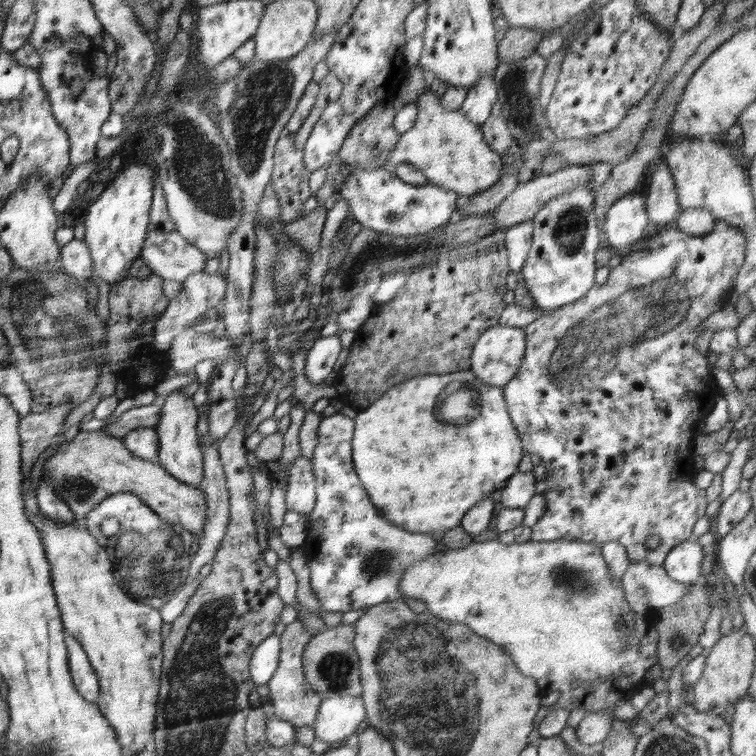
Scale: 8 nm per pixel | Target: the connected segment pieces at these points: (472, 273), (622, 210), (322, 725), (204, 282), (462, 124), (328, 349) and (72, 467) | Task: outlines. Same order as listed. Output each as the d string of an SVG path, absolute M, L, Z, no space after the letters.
M498 231L490 233L484 239L477 241L475 244L461 247L452 251L444 251L440 253L436 261L423 269L411 274L410 278L406 280L406 283L402 285L402 288L398 290L396 297L390 302L378 305L374 313L371 314L368 320L360 327L354 341L349 348L348 358L346 364L337 374L337 378L333 382L337 397L345 406L350 406L357 413L362 412L365 408L368 408L375 400L378 400L385 392L388 392L393 386L402 384L404 381L408 381L424 375L438 375L438 374L451 374L454 372L471 370L471 352L474 343L480 335L499 324L499 318L503 311L507 308L506 302L504 302L504 295L507 292L506 283L511 271L509 270L507 251L505 246L505 232Z
M626 195L620 200L616 200L610 210L606 214L606 220L604 220L604 227L602 232L606 234L606 240L608 245L613 249L630 248L635 250L640 242L644 242L644 238L649 233L649 229L652 228L652 224L649 222L648 215L646 214L647 206L644 203L644 198L640 195Z
M333 693L320 704L313 725L316 739L327 743L348 740L366 718L361 696Z
M200 272L183 280L183 292L177 298L169 300L168 308L165 309L165 312L160 316L158 321L156 321L154 337L154 339L156 339L156 348L161 351L169 352L172 340L174 340L182 330L194 326L196 319L202 316L202 314L209 312L211 309L220 307L225 296L226 285L228 285L228 282L221 277L220 272L217 272L217 274L213 276Z
M422 92L416 100L418 116L412 128L400 135L392 154L382 163L382 169L394 171L396 164L414 164L428 182L452 190L458 195L472 196L494 186L500 179L502 156L484 142L481 125L470 121L461 110L446 110L434 92Z
M338 335L322 337L306 353L304 374L312 384L321 384L331 376L336 360L340 358L342 343Z
M78 431L71 440L62 440L53 457L42 466L42 480L52 484L52 490L66 502L70 511L82 519L112 494L130 492L138 496L163 521L178 523L196 538L202 533L206 521L204 490L192 488L168 474L158 462L134 456L120 437L106 431Z

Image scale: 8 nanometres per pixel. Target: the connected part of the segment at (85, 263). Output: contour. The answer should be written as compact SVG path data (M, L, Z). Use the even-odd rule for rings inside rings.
M73 239L60 250L61 269L76 280L88 280L92 276L90 250L84 240Z

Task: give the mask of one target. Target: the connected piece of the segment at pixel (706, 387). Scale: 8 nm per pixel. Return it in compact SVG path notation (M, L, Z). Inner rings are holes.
M717 221L714 229L708 235L700 236L700 240L690 238L686 242L673 241L672 244L668 244L668 250L662 246L658 250L629 254L626 260L622 260L619 266L611 270L608 280L602 286L594 284L583 298L574 303L555 310L544 310L539 317L524 327L526 333L524 358L519 373L504 386L503 394L506 412L522 440L525 453L538 454L546 467L546 478L540 488L547 503L546 512L536 524L530 527L530 541L550 542L564 539L595 543L599 546L618 542L624 546L630 562L661 565L672 548L691 539L692 529L696 522L705 516L704 511L709 503L706 500L706 492L694 486L697 455L692 449L692 440L695 437L695 432L692 430L696 423L708 416L717 398L718 390L710 372L711 366L706 360L706 352L710 350L709 344L714 331L704 330L698 334L696 327L729 302L730 295L734 291L735 279L745 260L747 245L747 236L743 230L735 228L726 221ZM654 534L659 535L660 544L655 549L649 549L646 546L646 539Z

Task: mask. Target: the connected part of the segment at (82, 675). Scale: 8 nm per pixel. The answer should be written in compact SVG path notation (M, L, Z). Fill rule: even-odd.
M65 635L65 644L68 652L68 668L76 690L88 701L98 702L100 696L99 680L92 668L86 651L81 642L72 635Z

